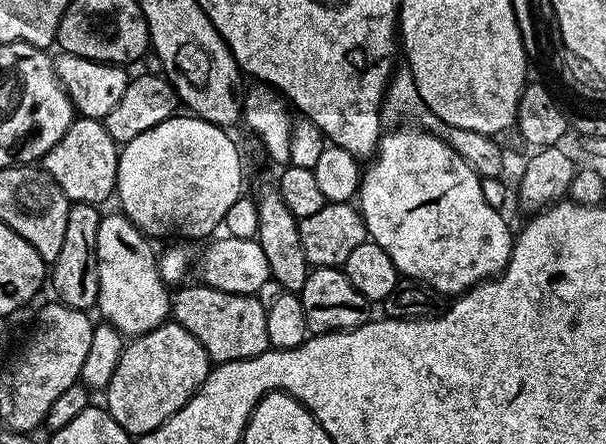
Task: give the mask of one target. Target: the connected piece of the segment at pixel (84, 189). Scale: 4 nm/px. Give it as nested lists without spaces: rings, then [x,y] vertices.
[[[76,118],[66,134],[62,134],[62,138],[44,156],[42,167],[47,176],[58,182],[69,202],[100,206],[107,196],[115,193],[119,161],[120,148],[116,140],[110,138],[103,120]]]

